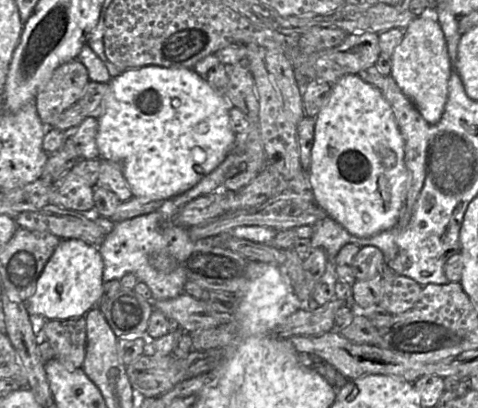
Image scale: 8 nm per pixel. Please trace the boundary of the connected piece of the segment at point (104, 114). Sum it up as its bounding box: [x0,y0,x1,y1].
[98,65,236,201]

